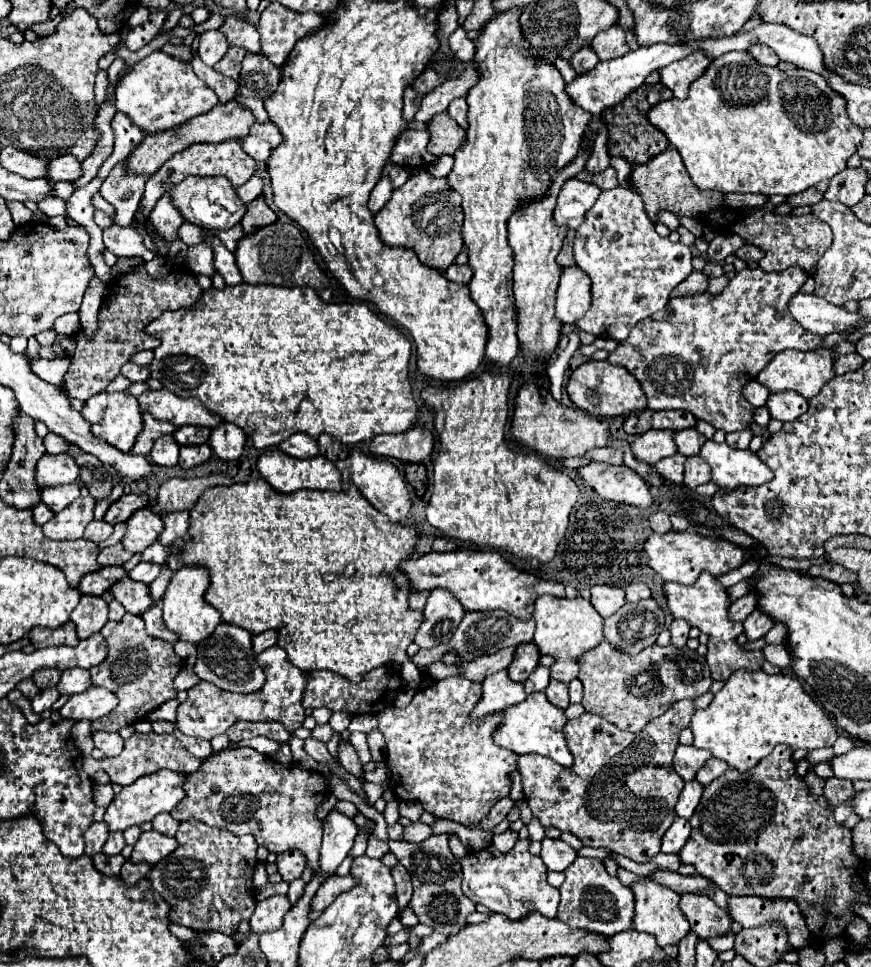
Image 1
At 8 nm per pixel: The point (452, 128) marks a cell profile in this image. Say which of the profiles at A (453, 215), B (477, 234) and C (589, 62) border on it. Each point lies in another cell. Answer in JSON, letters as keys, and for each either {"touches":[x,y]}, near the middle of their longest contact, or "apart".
{"A":"apart","B":{"touches":[463,144]},"C":"apart"}

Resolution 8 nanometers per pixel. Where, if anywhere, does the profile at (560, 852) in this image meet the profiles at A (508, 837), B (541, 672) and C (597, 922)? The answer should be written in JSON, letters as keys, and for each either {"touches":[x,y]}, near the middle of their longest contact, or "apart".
{"A":"apart","B":"apart","C":{"touches":[570,863]}}

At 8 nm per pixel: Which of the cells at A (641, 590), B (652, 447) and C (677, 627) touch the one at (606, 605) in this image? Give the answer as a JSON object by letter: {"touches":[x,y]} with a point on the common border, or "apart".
{"A":{"touches":[624,595]},"B":"apart","C":"apart"}

